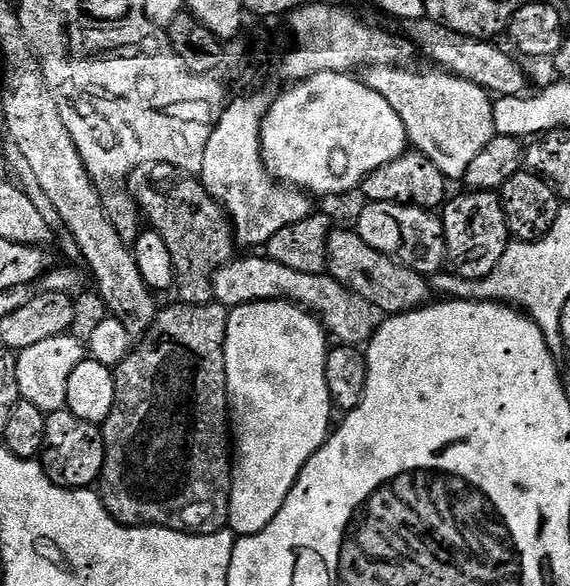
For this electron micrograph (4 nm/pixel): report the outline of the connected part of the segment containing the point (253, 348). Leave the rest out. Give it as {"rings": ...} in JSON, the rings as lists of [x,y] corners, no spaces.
{"rings":[[[256,301],[229,309],[225,370],[229,392],[233,486],[228,528],[237,537],[250,537],[263,531],[263,527],[279,515],[303,467],[311,455],[315,455],[315,451],[325,444],[325,438],[331,432],[329,420],[335,414],[335,406],[329,398],[325,378],[330,348],[331,341],[324,325],[308,309],[294,305],[292,301]]]}

